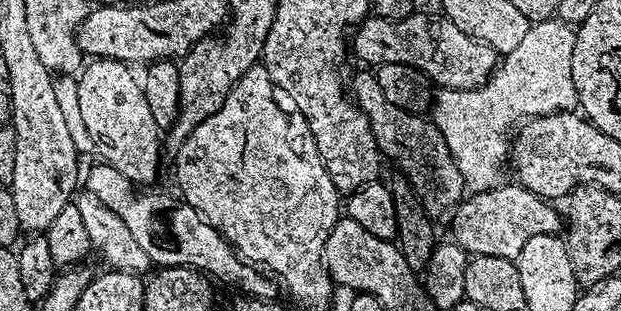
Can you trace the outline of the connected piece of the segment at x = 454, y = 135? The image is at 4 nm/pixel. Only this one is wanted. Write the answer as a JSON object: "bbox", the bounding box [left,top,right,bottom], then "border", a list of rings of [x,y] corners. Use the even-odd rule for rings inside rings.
{"bbox":[436,19,577,193],"border":[[[561,19],[535,21],[526,30],[526,38],[503,57],[481,88],[445,88],[439,93],[436,129],[444,136],[473,193],[500,187],[510,160],[510,133],[521,121],[577,107],[572,73],[575,41],[575,31]]]}

